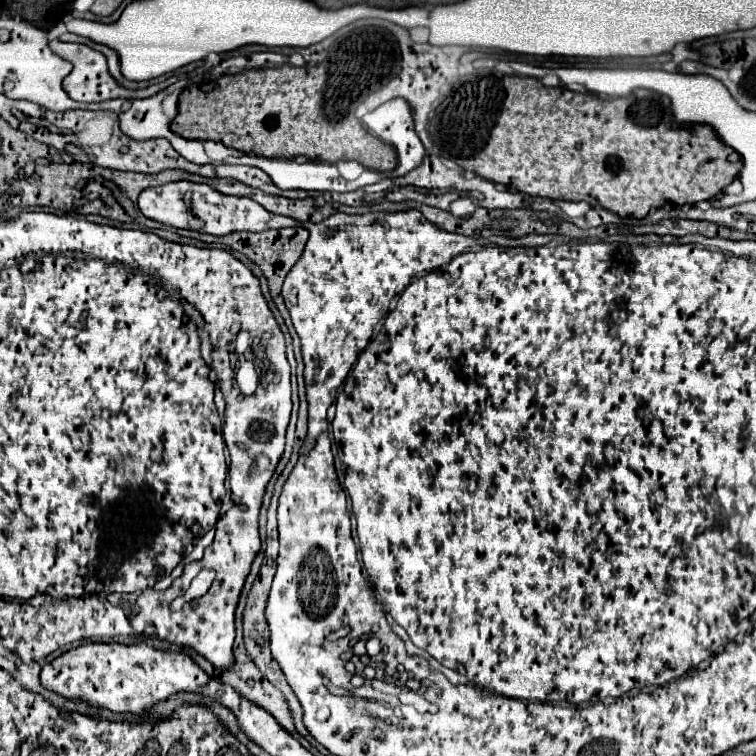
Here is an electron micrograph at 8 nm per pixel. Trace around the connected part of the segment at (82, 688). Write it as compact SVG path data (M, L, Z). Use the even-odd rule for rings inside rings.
M83 644L73 648L53 662L45 664L41 670L41 682L45 688L71 698L87 700L93 706L103 706L113 712L145 714L145 708L159 700L167 700L171 694L187 690L201 692L197 684L197 674L203 670L182 652L169 652L149 648L145 644Z

